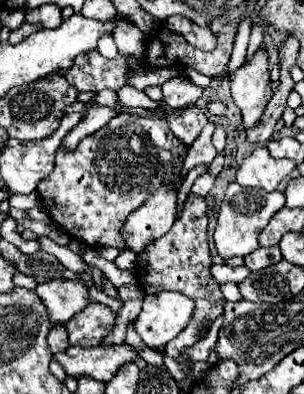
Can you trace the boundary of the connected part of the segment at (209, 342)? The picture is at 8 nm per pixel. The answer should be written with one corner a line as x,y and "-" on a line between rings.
223,313
212,323
209,334
207,334
203,340
199,340
199,344
195,344
195,348
191,350
191,360
193,360
193,362
197,362
197,360
207,360
207,358
209,358
209,354
211,354
213,348
215,348
218,332
224,319

